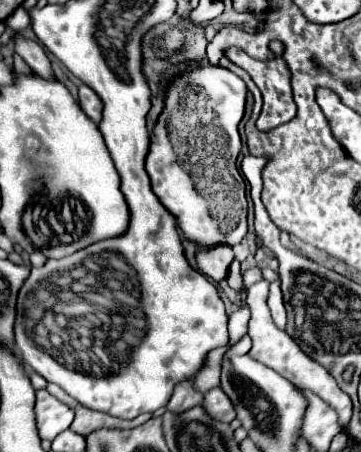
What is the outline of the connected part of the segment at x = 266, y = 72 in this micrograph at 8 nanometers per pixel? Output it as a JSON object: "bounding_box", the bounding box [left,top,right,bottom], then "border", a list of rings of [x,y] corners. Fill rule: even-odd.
{"bounding_box":[228,41,297,131],"border":[[[272,41],[274,58],[268,61],[259,61],[246,55],[244,51],[240,49],[230,49],[228,51],[228,59],[235,63],[245,71],[250,73],[252,81],[258,85],[260,93],[262,93],[262,99],[264,99],[264,105],[262,105],[262,111],[260,111],[260,117],[256,121],[256,127],[260,131],[270,131],[286,121],[290,121],[296,116],[297,106],[293,101],[292,87],[291,87],[291,74],[286,65],[284,59],[282,59],[283,45],[280,41]],[[275,47],[275,48],[274,48]]]}

